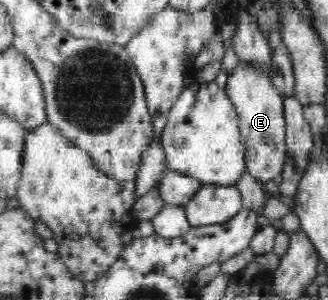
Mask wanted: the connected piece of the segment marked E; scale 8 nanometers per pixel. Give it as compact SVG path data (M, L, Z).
M238 64L236 72L232 72L224 89L238 110L240 138L247 150L245 154L247 173L265 184L281 174L287 159L283 95L274 83L270 82L268 76L264 76L260 70L252 66L242 64Z

